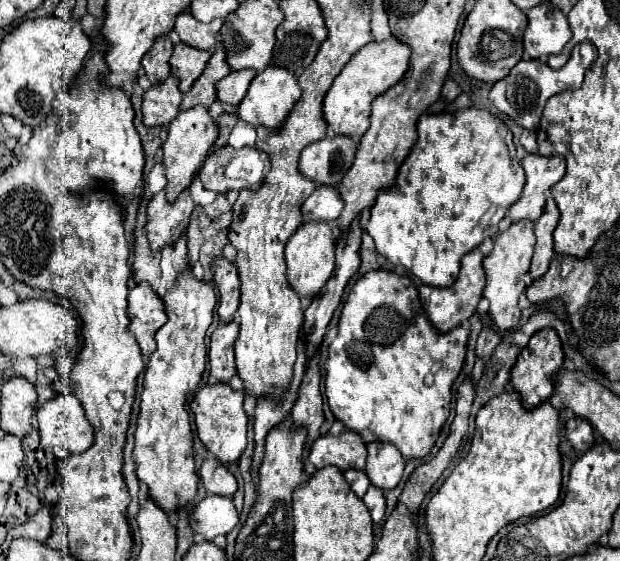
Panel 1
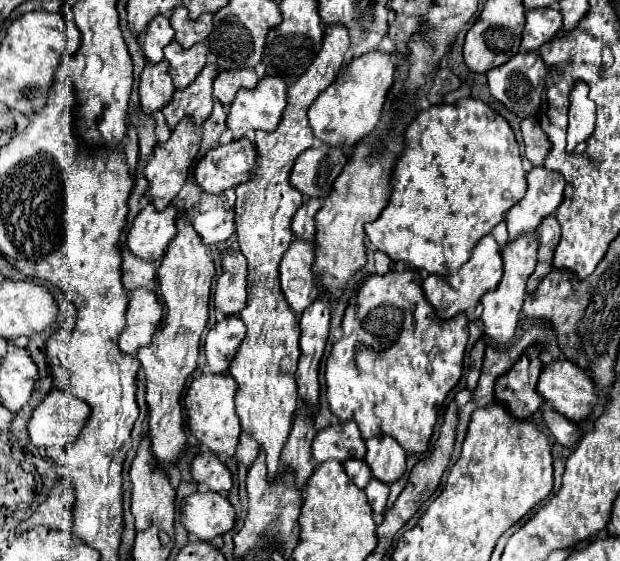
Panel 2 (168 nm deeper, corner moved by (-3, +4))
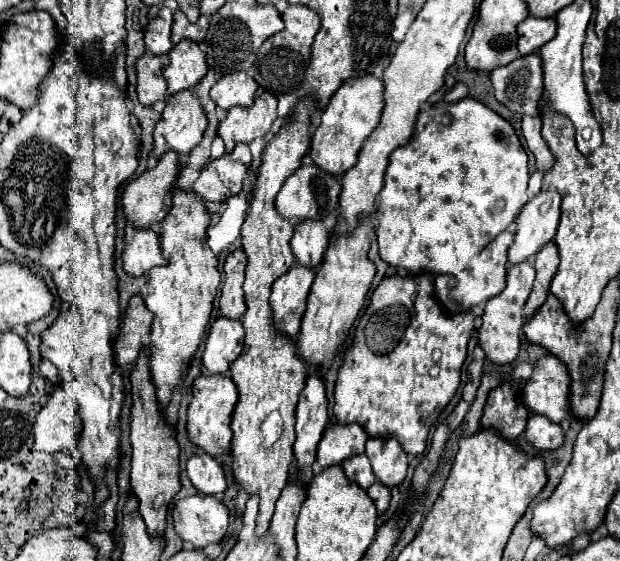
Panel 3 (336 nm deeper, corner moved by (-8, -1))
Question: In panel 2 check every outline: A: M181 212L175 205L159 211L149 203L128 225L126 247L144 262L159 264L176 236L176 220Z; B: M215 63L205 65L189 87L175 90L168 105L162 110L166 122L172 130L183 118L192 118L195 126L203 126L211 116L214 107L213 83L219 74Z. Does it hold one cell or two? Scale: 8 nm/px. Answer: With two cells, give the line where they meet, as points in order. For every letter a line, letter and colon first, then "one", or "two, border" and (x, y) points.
A: one
B: one

